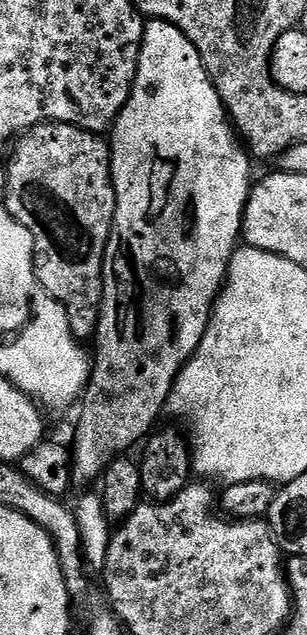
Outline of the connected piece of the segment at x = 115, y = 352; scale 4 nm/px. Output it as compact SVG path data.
M156 18L150 19L145 25L145 33L143 34L143 42L141 43L141 57L139 58L139 66L137 67L137 77L133 83L133 89L129 95L129 101L125 104L125 108L117 115L116 121L111 129L111 159L113 162L113 185L115 186L115 194L117 195L117 205L115 206L115 218L113 219L113 230L109 233L109 245L105 251L105 273L101 275L103 278L103 294L101 295L101 311L97 321L97 330L95 333L95 341L97 340L97 356L95 352L95 359L91 364L91 371L89 374L89 386L83 397L83 403L80 405L81 417L77 420L77 433L71 439L71 451L73 454L72 466L72 480L74 487L83 488L94 480L98 481L106 470L106 467L115 459L118 459L122 454L128 450L132 444L140 445L154 431L157 419L160 418L161 412L166 411L169 403L169 395L173 389L173 384L177 380L178 374L181 373L181 367L190 360L195 354L195 350L199 346L199 342L203 338L203 334L209 329L209 320L213 317L213 310L217 303L217 297L224 285L225 274L229 270L229 259L233 257L234 252L239 247L239 237L241 236L241 219L245 213L245 203L249 197L249 189L251 187L251 179L249 180L249 160L251 161L250 153L247 151L244 143L239 139L238 133L235 131L230 119L229 113L225 111L225 103L219 98L219 94L215 90L215 86L211 82L211 78L207 74L207 70L203 66L203 62L199 58L199 50L195 50L195 46L191 46L191 42L184 34L179 31L175 25L168 24L166 20L158 20Z

